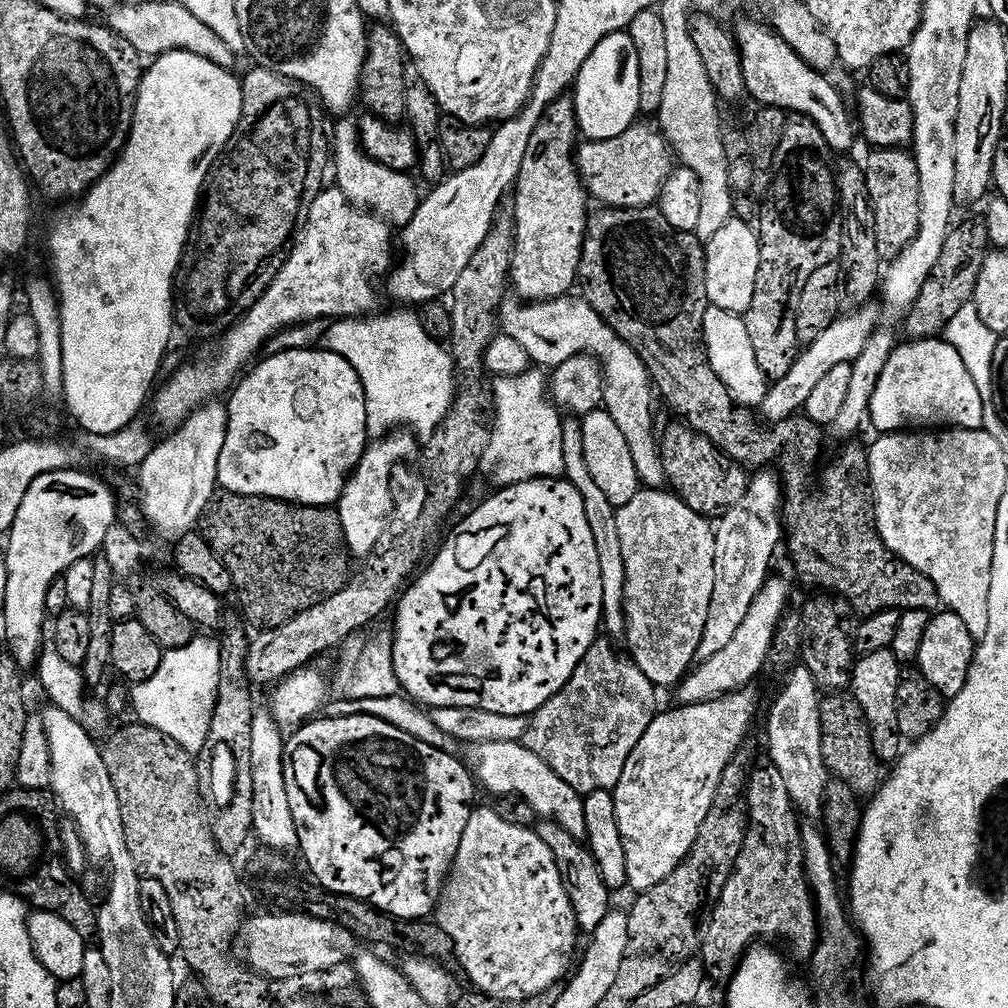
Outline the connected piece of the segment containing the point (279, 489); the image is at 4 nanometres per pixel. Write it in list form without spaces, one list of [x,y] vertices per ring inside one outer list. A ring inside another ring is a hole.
[[[308,348],[280,352],[263,360],[233,387],[232,401],[227,401],[226,446],[218,458],[219,487],[243,496],[269,496],[312,507],[339,503],[349,476],[370,447],[366,394],[354,366],[333,352],[311,352]]]

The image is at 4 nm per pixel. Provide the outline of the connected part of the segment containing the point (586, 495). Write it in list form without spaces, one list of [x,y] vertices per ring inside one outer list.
[[[579,419],[564,420],[562,458],[566,458],[564,476],[572,483],[574,490],[582,494],[582,502],[586,506],[586,522],[590,525],[590,534],[594,534],[594,547],[598,550],[598,567],[602,570],[603,631],[612,638],[623,637],[625,635],[626,562],[622,559],[622,533],[618,530],[616,507],[610,502],[610,498],[606,498],[606,493],[596,485],[594,478],[590,475],[590,470],[586,467],[586,454],[582,451],[582,426]]]

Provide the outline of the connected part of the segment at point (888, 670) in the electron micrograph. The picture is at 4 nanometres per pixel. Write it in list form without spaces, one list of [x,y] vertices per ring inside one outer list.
[[[891,648],[859,657],[852,669],[851,695],[856,698],[858,706],[865,712],[869,732],[873,738],[874,754],[888,766],[895,765],[902,755],[902,747],[900,748],[902,737],[898,730],[898,706],[896,705],[896,688],[901,679],[902,665]]]

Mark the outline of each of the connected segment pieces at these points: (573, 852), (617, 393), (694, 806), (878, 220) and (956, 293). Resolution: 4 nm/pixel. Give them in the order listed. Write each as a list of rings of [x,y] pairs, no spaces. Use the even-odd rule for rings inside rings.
[[[540,822],[535,825],[535,832],[546,846],[550,846],[550,854],[554,854],[558,874],[562,874],[562,882],[566,886],[566,894],[570,898],[570,906],[574,906],[574,918],[576,927],[581,933],[591,934],[602,926],[602,918],[613,907],[610,886],[602,878],[600,864],[592,855],[592,849],[584,840],[574,838],[574,834],[562,830],[562,826],[551,822]]]
[[[576,294],[559,296],[556,300],[524,303],[516,298],[508,298],[498,309],[498,324],[503,335],[514,338],[514,342],[518,342],[522,350],[526,350],[529,361],[541,369],[554,370],[570,357],[581,354],[596,357],[604,370],[603,407],[610,414],[610,418],[618,422],[622,435],[626,437],[626,442],[630,446],[630,455],[634,457],[634,470],[638,470],[641,485],[648,490],[660,490],[665,487],[664,461],[661,449],[658,447],[658,432],[656,436],[656,408],[652,405],[652,396],[654,400],[652,376],[648,372],[648,367],[642,362],[642,358],[597,314],[594,306],[590,306],[587,300]]]
[[[749,686],[710,702],[676,706],[673,712],[661,711],[646,734],[642,734],[642,742],[634,746],[634,754],[630,754],[626,770],[622,770],[622,778],[614,789],[614,810],[626,854],[624,875],[627,887],[632,887],[633,893],[639,894],[650,890],[650,886],[658,886],[658,882],[674,874],[686,854],[690,854],[694,838],[698,838],[702,822],[714,802],[719,779],[733,757],[741,751],[740,743],[752,728],[752,719],[760,704],[760,696],[754,689]]]
[[[882,148],[869,153],[864,177],[876,227],[876,250],[880,254],[881,261],[891,262],[914,239],[920,229],[918,166],[915,155],[908,150]]]
[[[979,219],[959,224],[949,231],[942,246],[942,258],[938,258],[938,266],[934,266],[918,298],[903,317],[905,337],[908,340],[930,340],[939,337],[950,318],[954,318],[954,314],[958,314],[962,306],[973,303],[982,266],[990,255],[988,227]]]

